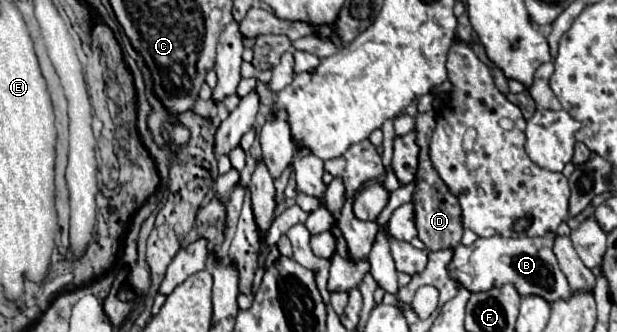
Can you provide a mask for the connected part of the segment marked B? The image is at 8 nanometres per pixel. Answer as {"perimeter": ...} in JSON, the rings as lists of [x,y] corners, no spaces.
{"perimeter":[[[555,233],[541,235],[541,237],[523,237],[523,239],[505,239],[505,237],[489,237],[489,239],[477,239],[471,247],[457,245],[451,267],[451,277],[465,287],[471,293],[489,291],[491,287],[503,287],[511,283],[519,295],[539,295],[547,299],[547,303],[559,301],[559,299],[571,299],[573,291],[567,283],[567,277],[557,265],[555,253],[551,243],[555,241]]]}

